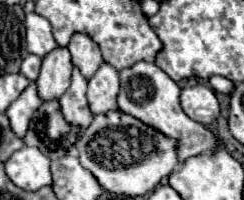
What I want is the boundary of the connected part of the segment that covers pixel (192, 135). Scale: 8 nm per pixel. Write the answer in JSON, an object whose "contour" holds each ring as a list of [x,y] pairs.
{"contour":[[[137,62],[131,68],[121,70],[119,76],[121,76],[121,94],[117,98],[119,110],[141,120],[143,124],[149,124],[151,128],[157,128],[157,132],[161,132],[163,136],[169,136],[171,140],[175,140],[177,142],[175,148],[181,164],[189,160],[189,156],[199,156],[207,150],[217,148],[217,138],[213,136],[213,132],[207,126],[191,120],[183,112],[179,104],[181,88],[161,68],[149,62]]]}

